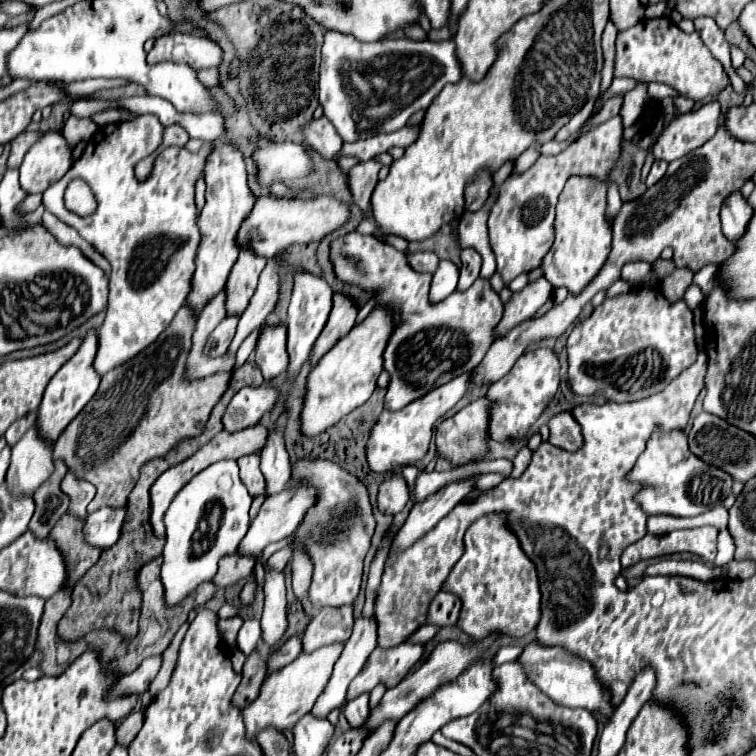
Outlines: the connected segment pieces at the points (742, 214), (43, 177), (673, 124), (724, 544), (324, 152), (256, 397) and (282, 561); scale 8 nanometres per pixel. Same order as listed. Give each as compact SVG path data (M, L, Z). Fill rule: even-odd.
M738 191L738 193L730 193L730 197L724 201L722 205L722 231L730 241L738 241L740 235L744 233L750 217L752 217L752 207L746 201L746 197Z
M46 133L30 147L20 165L20 185L28 193L44 193L72 165L72 149L60 133Z
M710 101L696 111L676 115L654 145L654 157L674 161L706 143L720 125L720 103Z
M720 531L718 535L718 555L714 565L726 565L734 559L734 539L728 531Z
M324 115L320 119L310 119L308 123L304 123L302 135L306 143L310 143L310 147L314 147L314 151L326 159L334 159L342 147L342 139Z
M266 383L260 387L242 387L226 407L222 417L224 429L234 433L256 425L272 409L276 397L278 391Z
M284 547L284 549L276 551L276 553L266 561L266 567L276 569L276 571L282 571L282 569L286 567L286 563L288 563L290 555L292 555L292 549L290 549L290 547Z

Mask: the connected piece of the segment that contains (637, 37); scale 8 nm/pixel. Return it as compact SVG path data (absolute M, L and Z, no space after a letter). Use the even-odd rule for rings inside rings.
M670 17L642 19L638 25L618 33L616 37L616 59L614 59L616 77L632 77L638 81L658 81L676 89L682 97L704 101L714 97L728 85L728 75L722 69L722 63L702 45L698 33L684 33L678 29Z

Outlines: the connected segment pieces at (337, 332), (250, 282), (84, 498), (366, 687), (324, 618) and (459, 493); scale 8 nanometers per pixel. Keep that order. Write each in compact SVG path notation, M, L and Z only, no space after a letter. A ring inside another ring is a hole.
M336 293L330 317L328 317L318 341L314 343L314 349L312 349L312 357L310 357L312 367L316 365L316 361L322 355L326 355L354 327L356 315L358 315L358 309L356 309L354 301Z
M248 249L240 251L240 257L238 257L236 265L232 267L228 283L224 287L226 315L240 315L246 309L250 297L256 291L258 277L264 267L266 267L266 259L256 257Z
M182 307L150 347L102 377L100 389L92 401L78 413L78 417L66 427L54 445L54 459L66 461L68 469L62 461L56 461L56 469L50 479L34 493L36 511L28 525L34 537L48 537L50 529L58 523L66 509L70 515L86 519L88 503L88 513L94 513L106 505L126 505L126 499L138 481L138 471L146 461L166 457L174 445L184 439L198 437L204 431L212 407L228 387L230 373L210 375L198 381L184 381L186 355L190 351L194 323L196 319L190 315L190 311ZM100 445L106 447L100 451ZM66 471L72 471L82 481ZM60 487L70 497L70 507L68 497L60 491Z
M402 643L394 649L374 649L362 667L362 673L354 677L348 689L348 699L354 699L362 693L370 693L378 683L386 687L398 685L412 665L422 657L422 645Z
M352 605L324 607L308 625L302 635L302 651L312 653L318 647L342 641L346 643L352 633Z
M462 479L462 481L454 481L446 487L442 487L438 493L426 497L424 501L420 501L418 505L414 505L414 509L410 511L406 523L402 525L402 529L396 533L396 537L392 539L390 545L390 553L400 553L402 549L414 545L414 541L422 539L430 529L434 529L438 525L440 519L444 519L460 501L462 497L466 497L472 491L472 481L470 479Z

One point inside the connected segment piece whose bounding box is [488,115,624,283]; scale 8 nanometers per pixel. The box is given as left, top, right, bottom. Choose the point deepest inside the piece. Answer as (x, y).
(520, 223)

